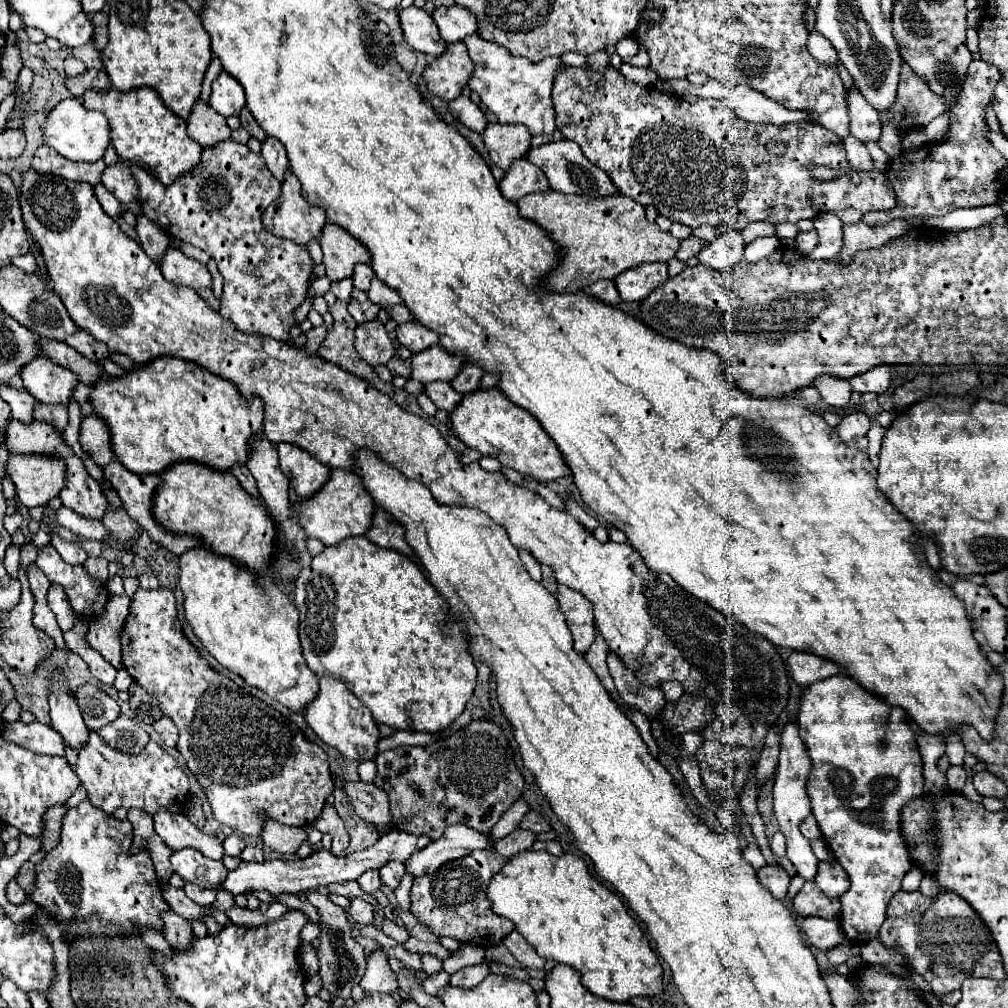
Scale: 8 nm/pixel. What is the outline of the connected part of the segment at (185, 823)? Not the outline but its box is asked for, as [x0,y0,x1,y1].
[154,811,224,861]

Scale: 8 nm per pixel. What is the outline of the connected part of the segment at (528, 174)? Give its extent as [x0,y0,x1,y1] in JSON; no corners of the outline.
[498,159,550,201]

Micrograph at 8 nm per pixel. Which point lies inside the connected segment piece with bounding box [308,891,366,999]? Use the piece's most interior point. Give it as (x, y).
(342, 961)

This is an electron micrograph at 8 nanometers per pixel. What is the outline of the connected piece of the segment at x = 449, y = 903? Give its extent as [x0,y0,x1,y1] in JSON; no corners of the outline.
[410,851,514,947]

